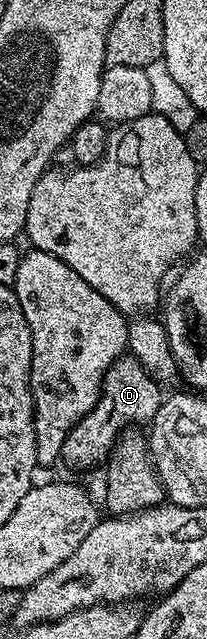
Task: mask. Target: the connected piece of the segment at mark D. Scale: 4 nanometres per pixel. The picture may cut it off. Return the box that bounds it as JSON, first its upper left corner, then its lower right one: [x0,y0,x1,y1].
[60,353,162,467]

